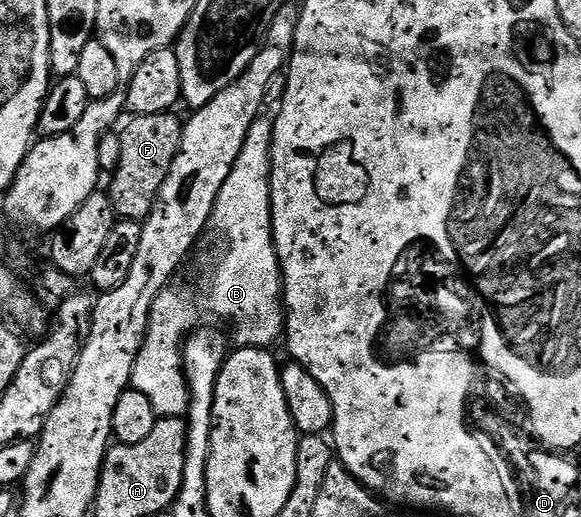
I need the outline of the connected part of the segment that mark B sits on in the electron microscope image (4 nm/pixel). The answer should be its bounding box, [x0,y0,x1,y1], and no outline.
[132,117,285,419]

